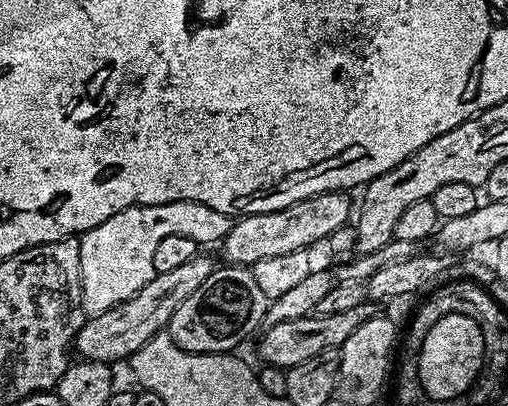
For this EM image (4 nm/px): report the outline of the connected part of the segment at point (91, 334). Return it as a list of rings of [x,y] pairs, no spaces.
[[[198,254],[190,258],[190,262],[177,266],[175,270],[157,272],[154,278],[150,278],[150,282],[146,282],[146,286],[142,286],[142,290],[138,290],[138,294],[107,308],[105,312],[89,315],[76,335],[75,351],[80,351],[79,355],[85,360],[97,360],[109,366],[115,365],[115,360],[127,361],[142,346],[146,346],[146,342],[157,339],[167,329],[174,310],[178,310],[178,306],[182,306],[182,302],[186,302],[186,298],[190,298],[190,294],[194,294],[194,290],[198,290],[198,286],[202,286],[202,282],[206,282],[206,278],[210,278],[213,271],[214,263],[212,264],[211,258]]]

